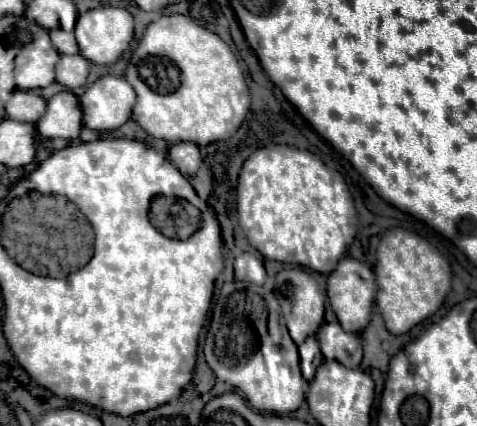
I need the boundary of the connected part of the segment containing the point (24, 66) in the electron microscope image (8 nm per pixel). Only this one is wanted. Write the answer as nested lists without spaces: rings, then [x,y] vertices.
[[[34,25],[34,41],[16,55],[16,85],[20,89],[40,89],[54,83],[54,67],[60,53],[54,51],[48,31]]]

